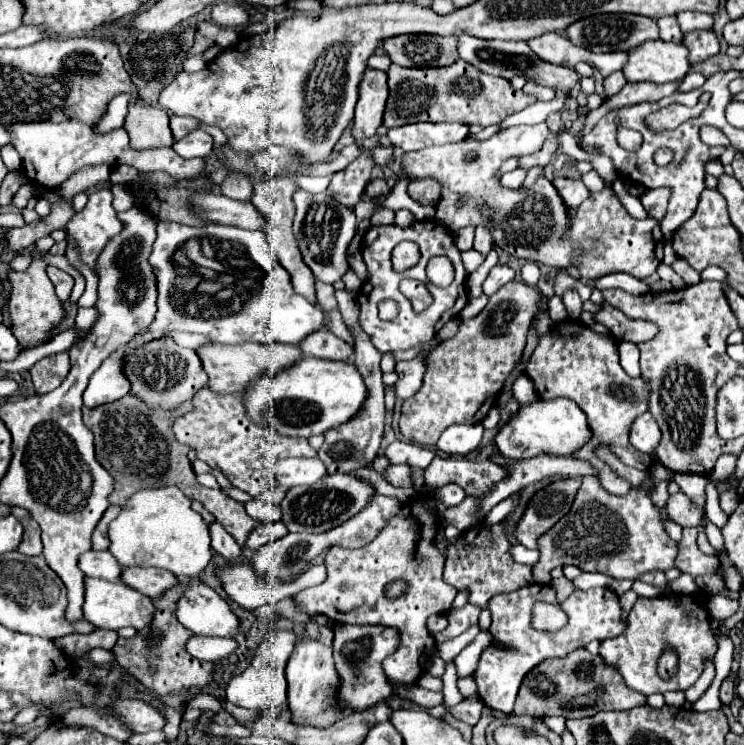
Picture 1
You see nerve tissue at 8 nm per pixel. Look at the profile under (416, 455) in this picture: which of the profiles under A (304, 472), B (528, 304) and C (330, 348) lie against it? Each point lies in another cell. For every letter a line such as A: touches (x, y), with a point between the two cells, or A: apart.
A: apart
B: touches (415, 443)
C: apart

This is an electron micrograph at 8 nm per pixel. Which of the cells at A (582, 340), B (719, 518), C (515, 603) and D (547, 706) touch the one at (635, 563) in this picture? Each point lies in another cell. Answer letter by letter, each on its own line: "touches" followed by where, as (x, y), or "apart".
A: touches (609, 491)
B: apart
C: touches (541, 583)
D: apart

